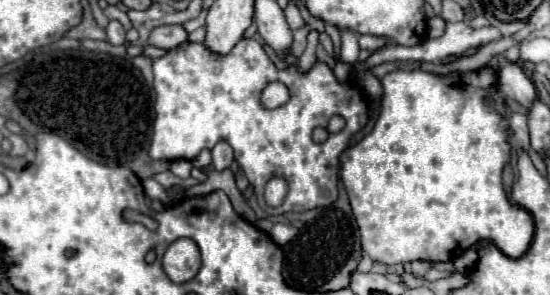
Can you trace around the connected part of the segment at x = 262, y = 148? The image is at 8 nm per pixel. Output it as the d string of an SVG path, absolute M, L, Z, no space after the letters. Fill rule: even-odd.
M242 38L226 56L220 54L206 54L206 46L198 42L184 42L174 50L168 50L164 56L156 58L152 62L154 70L154 88L156 88L156 120L154 120L154 132L148 148L148 156L152 160L194 160L202 150L212 150L218 142L226 140L232 150L236 162L246 172L248 182L254 186L254 194L258 198L258 204L264 212L272 214L286 214L286 212L304 212L318 206L330 206L338 198L338 164L340 154L346 150L350 138L364 128L368 122L368 104L362 96L360 88L356 84L340 84L332 70L326 64L314 64L308 74L302 74L294 68L278 70L270 58L266 56L264 48L254 38ZM268 82L282 82L286 84L290 92L290 100L272 112L260 104L260 94L266 88ZM332 116L342 116L346 120L346 126L330 134L324 142L314 142L312 132L316 128L326 128L328 120ZM272 176L282 176L288 180L288 194L278 208L270 208L264 202L264 184Z

